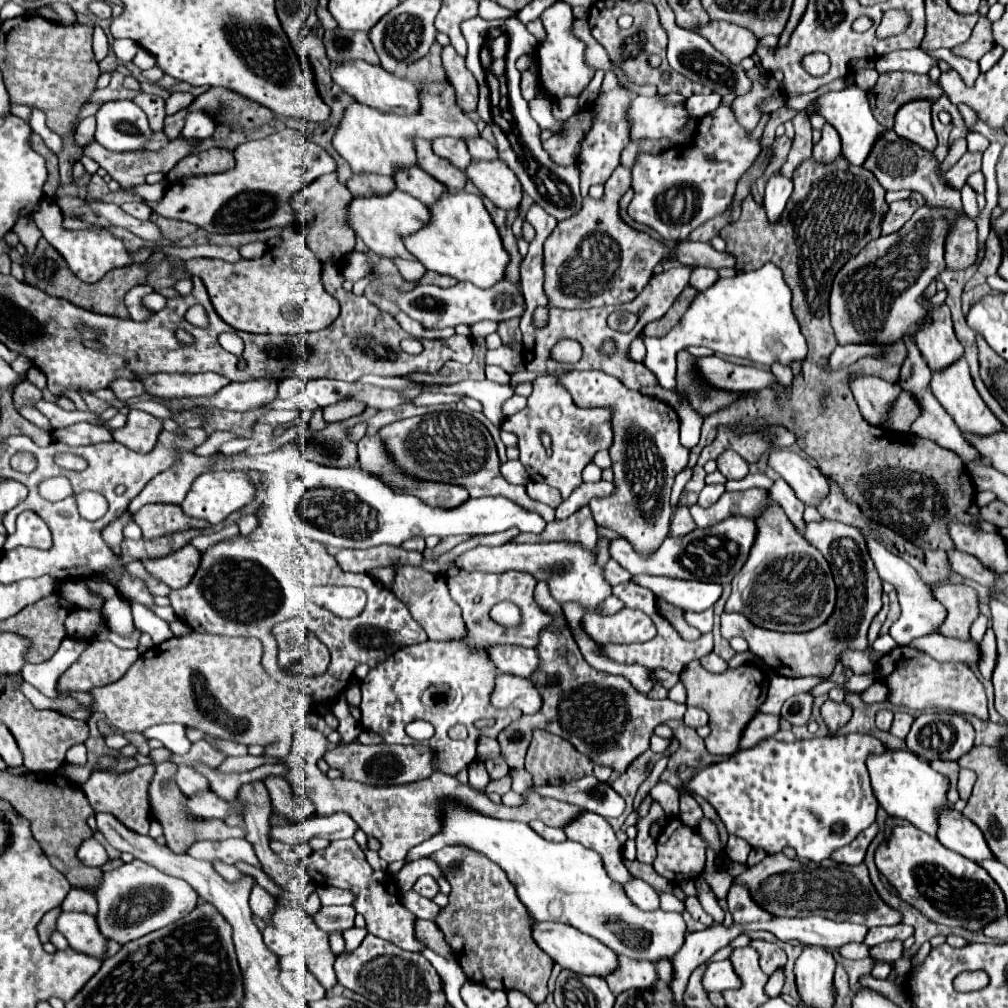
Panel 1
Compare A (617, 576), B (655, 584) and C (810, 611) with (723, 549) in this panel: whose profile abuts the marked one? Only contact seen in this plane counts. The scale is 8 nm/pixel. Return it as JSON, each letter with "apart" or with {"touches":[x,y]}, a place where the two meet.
{"A":{"touches":[622,566]},"B":{"touches":[677,578]},"C":{"touches":[749,552]}}

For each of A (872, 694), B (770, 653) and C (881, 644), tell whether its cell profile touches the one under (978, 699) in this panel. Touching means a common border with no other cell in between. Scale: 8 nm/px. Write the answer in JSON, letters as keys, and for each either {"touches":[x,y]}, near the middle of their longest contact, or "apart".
{"A":{"touches":[887,684]},"B":{"touches":[853,650]},"C":{"touches":[891,651]}}

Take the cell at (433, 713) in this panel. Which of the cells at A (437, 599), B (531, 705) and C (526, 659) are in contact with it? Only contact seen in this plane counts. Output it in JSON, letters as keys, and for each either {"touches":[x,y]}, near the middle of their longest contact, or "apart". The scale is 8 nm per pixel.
{"A":{"touches":[462,619]},"B":{"touches":[505,707]},"C":{"touches":[505,644]}}

